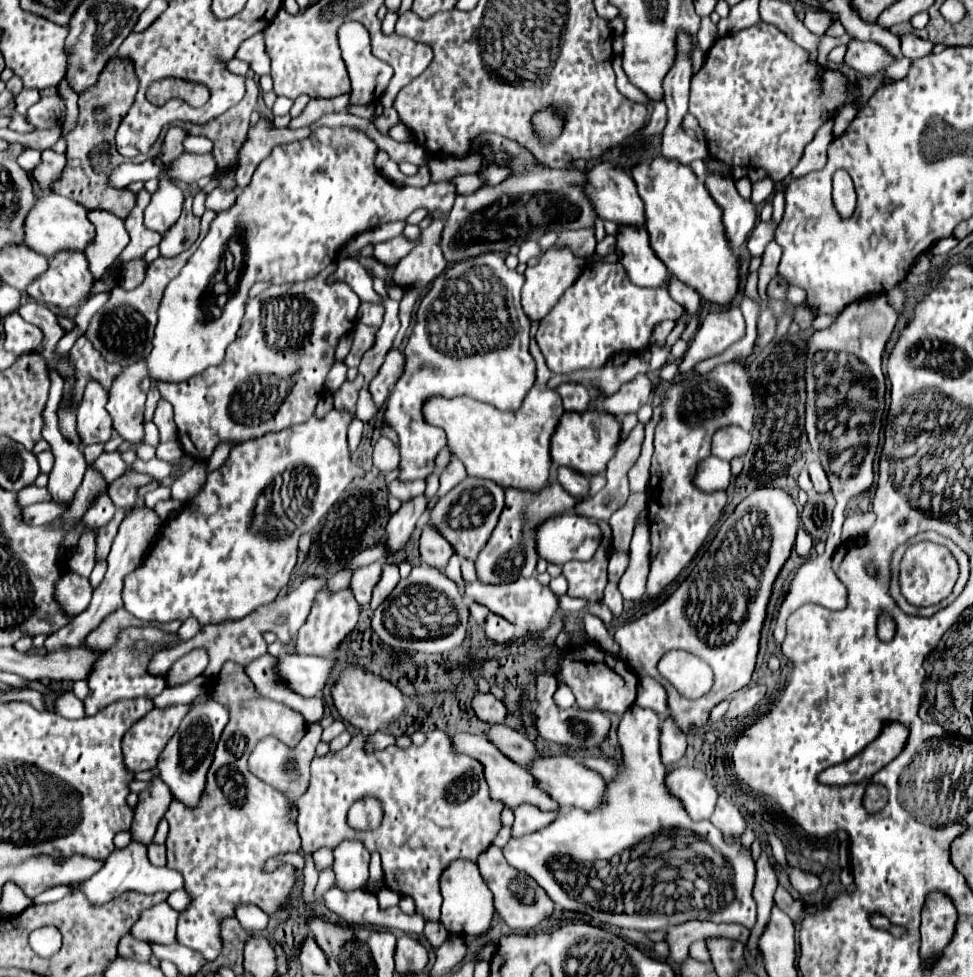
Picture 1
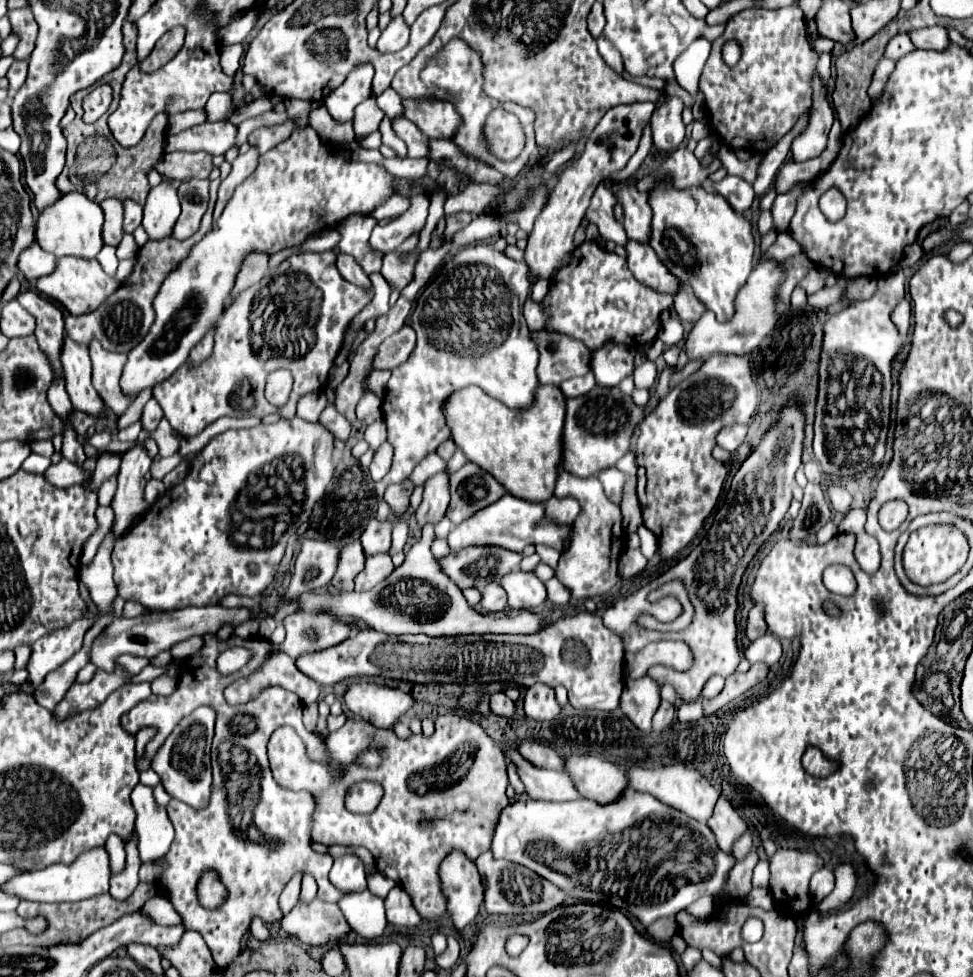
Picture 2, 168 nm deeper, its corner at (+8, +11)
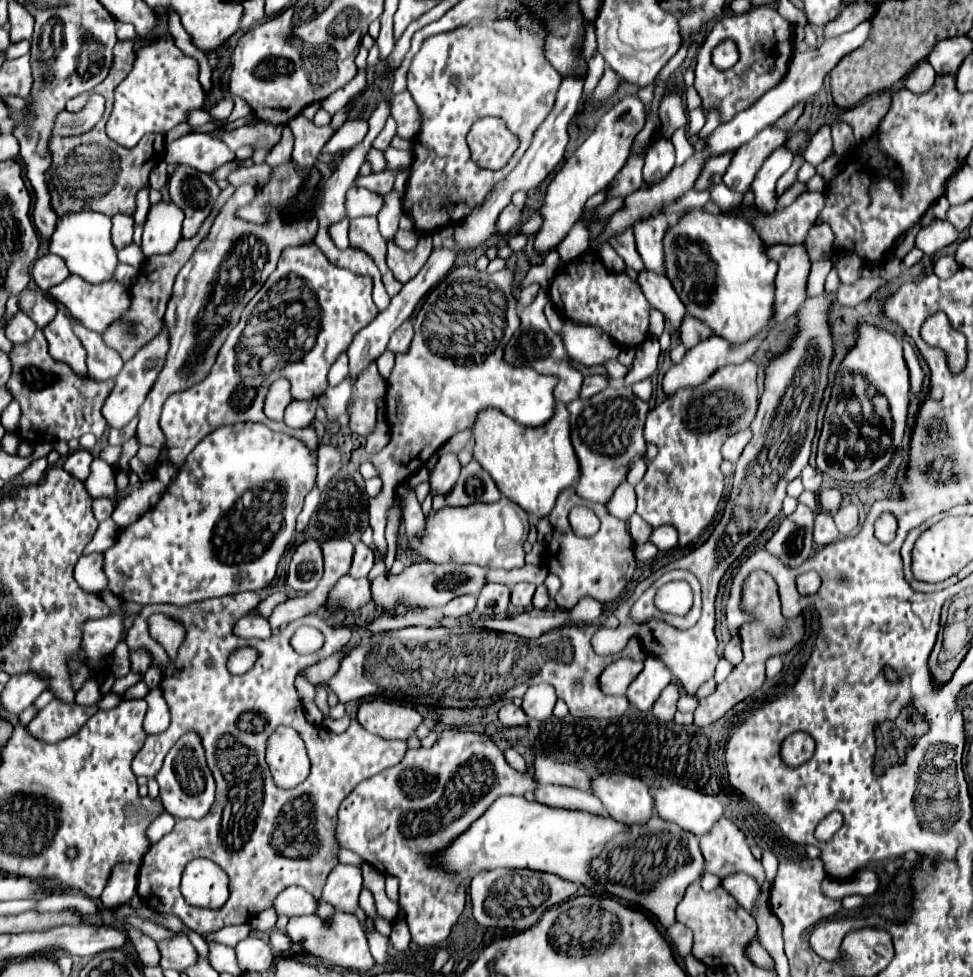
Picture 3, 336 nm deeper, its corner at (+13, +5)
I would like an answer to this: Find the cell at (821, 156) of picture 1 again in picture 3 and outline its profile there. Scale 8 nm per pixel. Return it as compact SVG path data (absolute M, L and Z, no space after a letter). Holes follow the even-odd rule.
M824 125L812 135L812 139L804 151L804 157L808 163L820 165L830 153L832 153L832 135L830 135L830 127Z

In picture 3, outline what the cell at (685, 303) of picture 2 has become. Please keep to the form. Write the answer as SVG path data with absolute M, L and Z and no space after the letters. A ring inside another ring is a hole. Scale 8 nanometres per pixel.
M686 315L684 323L680 327L680 339L682 339L682 343L684 343L686 349L692 349L694 345L698 345L700 341L708 339L710 335L712 335L710 327L706 327L704 323L698 323L698 319Z

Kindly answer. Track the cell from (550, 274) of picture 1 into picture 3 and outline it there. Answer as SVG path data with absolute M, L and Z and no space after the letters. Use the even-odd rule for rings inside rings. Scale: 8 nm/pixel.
M624 97L600 117L596 131L576 149L576 153L564 163L564 167L554 175L554 179L548 185L546 201L542 207L544 223L536 233L536 241L534 241L536 251L542 253L558 247L562 239L568 235L568 231L572 229L572 225L580 219L588 197L608 187L608 183L624 167L636 135L644 127L644 119L646 119L646 111L638 97Z

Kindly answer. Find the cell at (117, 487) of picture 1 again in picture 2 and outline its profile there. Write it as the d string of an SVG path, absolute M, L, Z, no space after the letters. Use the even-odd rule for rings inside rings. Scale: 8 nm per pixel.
M113 475L113 477L109 477L109 479L99 487L99 491L97 491L99 505L109 505L111 499L113 499L113 495L115 495L115 489L117 489L117 477Z

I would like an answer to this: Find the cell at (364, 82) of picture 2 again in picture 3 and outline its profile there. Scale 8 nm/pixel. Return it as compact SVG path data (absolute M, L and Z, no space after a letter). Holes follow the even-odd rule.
M348 107L340 109L338 113L332 115L332 123L326 127L307 127L307 119L302 114L290 121L290 129L296 137L292 159L294 159L294 167L298 173L314 167L314 163L318 161L320 149L338 131L338 127L344 125L344 121L348 119L348 113L350 113Z

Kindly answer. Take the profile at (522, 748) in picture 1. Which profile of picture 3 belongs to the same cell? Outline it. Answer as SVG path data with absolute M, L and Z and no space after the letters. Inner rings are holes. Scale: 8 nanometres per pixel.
M536 757L534 777L538 779L538 783L556 783L592 791L592 777L586 771L580 771L576 765L552 761L548 757Z

